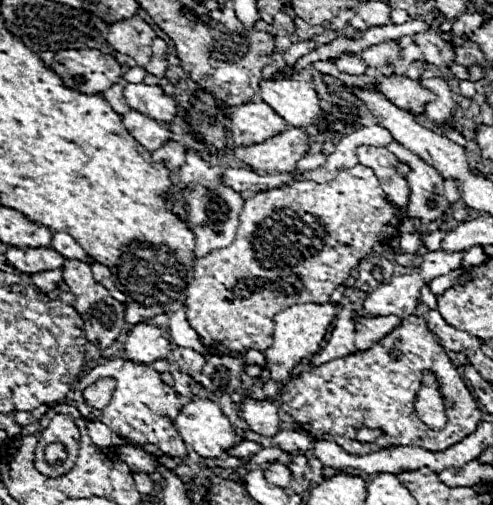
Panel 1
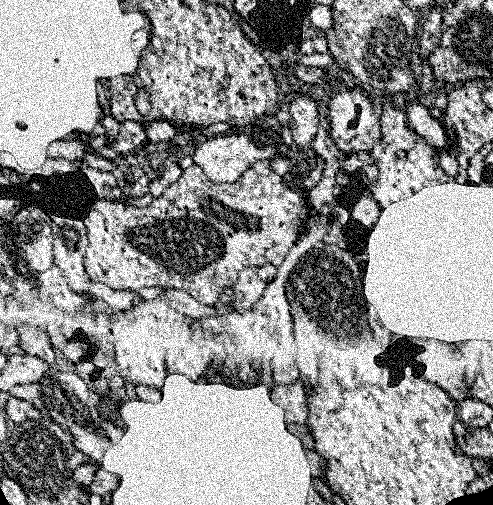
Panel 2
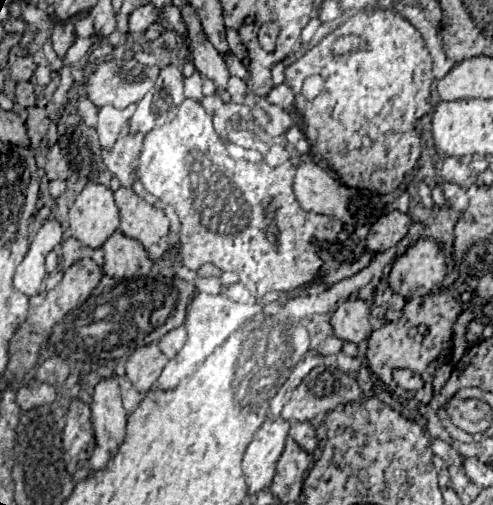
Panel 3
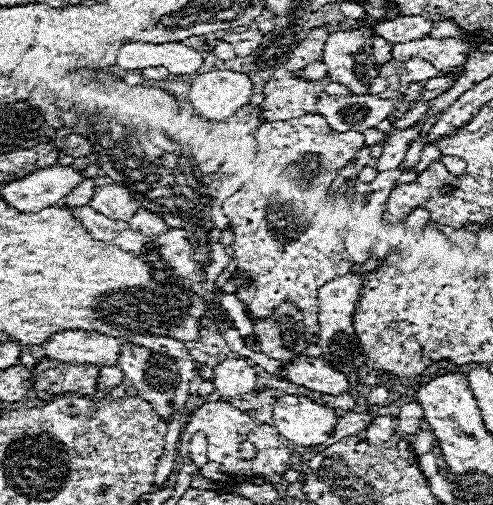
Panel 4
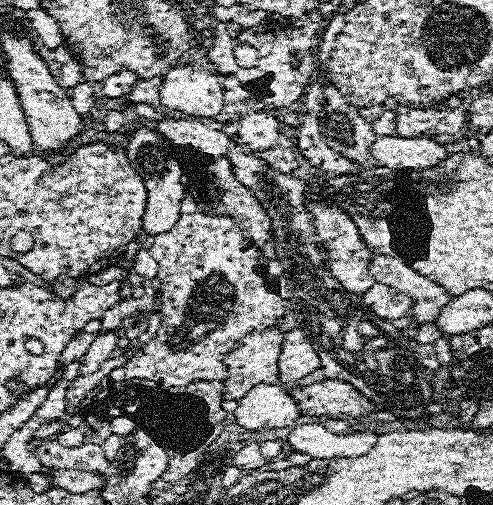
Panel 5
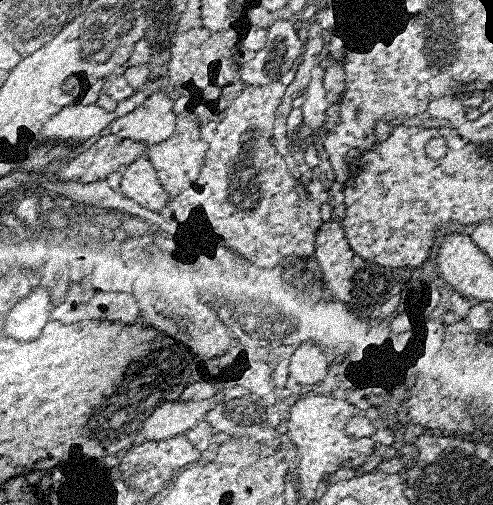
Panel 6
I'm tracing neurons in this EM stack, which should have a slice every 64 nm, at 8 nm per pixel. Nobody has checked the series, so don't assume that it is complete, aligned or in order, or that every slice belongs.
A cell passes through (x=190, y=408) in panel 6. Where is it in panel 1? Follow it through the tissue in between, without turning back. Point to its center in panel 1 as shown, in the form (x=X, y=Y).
(x=13, y=228)

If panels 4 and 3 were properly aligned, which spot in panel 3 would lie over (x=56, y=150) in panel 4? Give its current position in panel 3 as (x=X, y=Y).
(x=75, y=398)

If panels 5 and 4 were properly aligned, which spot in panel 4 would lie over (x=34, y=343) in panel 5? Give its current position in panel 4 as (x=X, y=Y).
(x=454, y=167)

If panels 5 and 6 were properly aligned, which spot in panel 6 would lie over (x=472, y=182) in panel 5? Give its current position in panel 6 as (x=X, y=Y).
(x=95, y=428)

